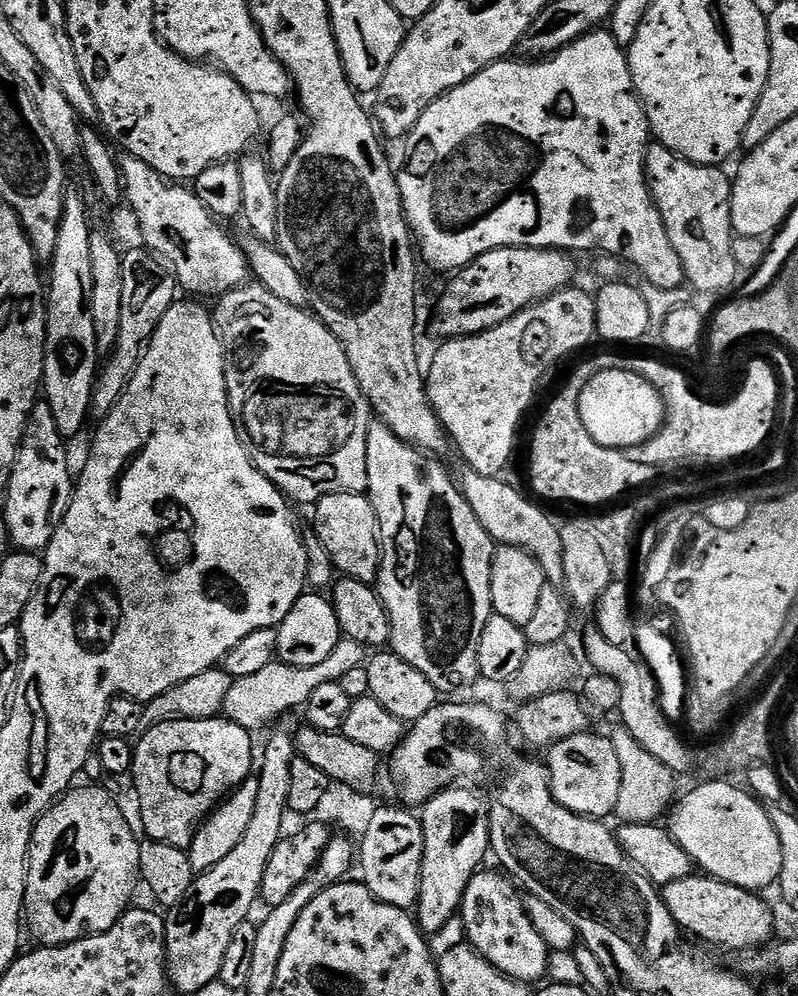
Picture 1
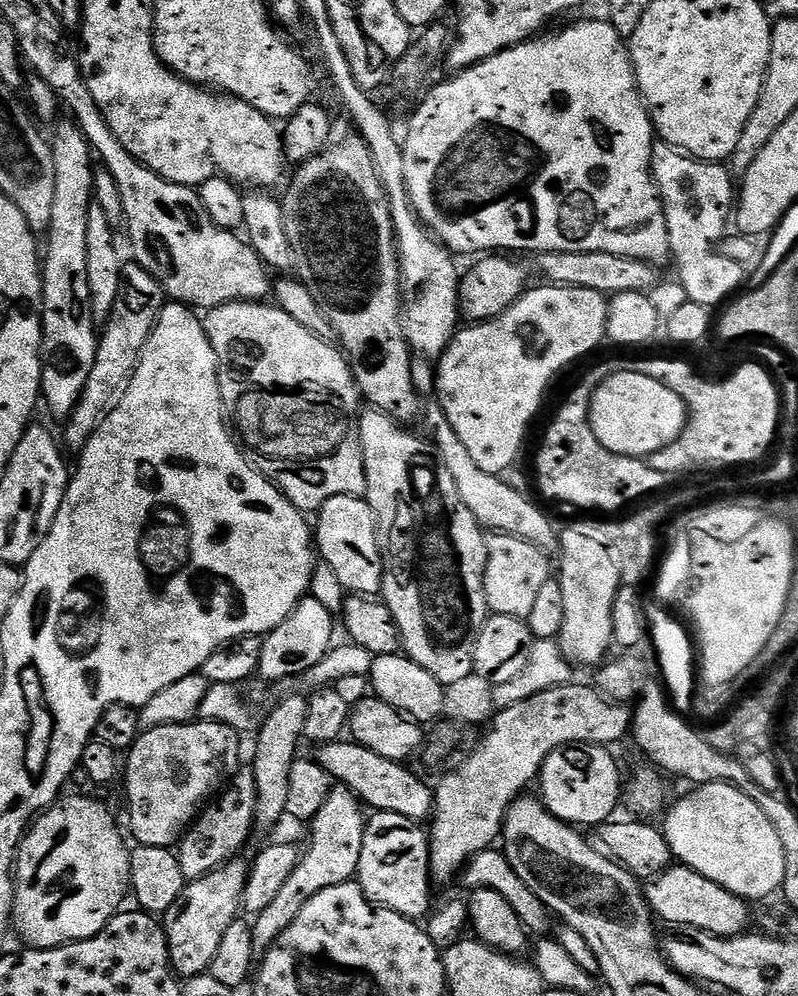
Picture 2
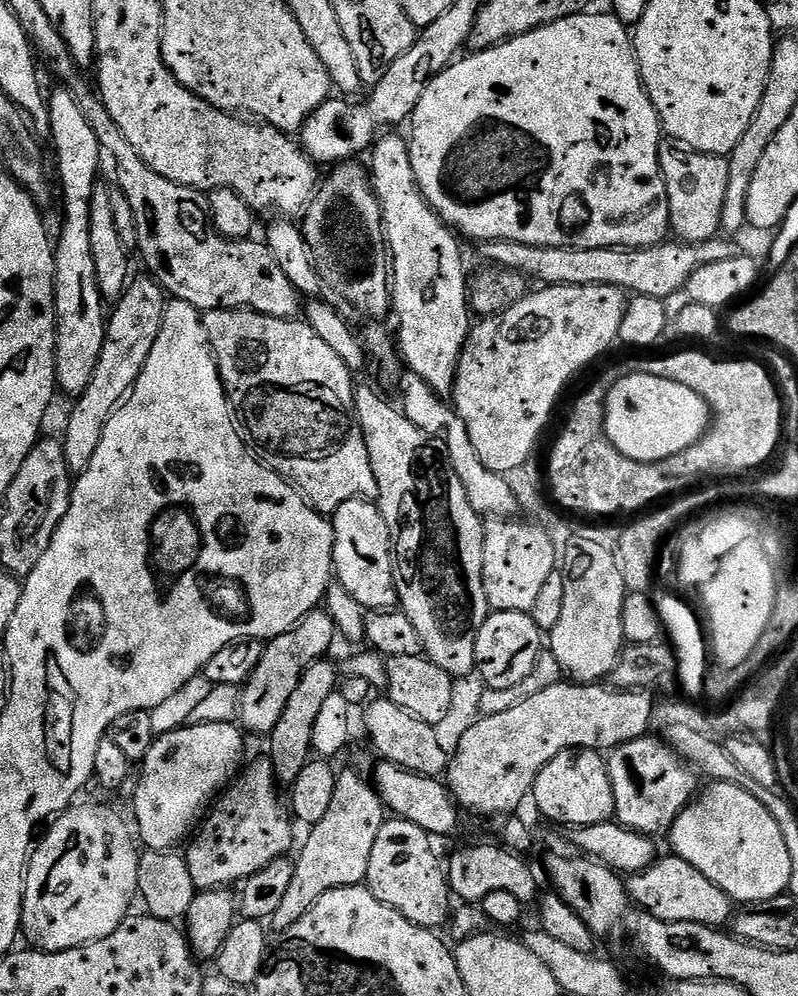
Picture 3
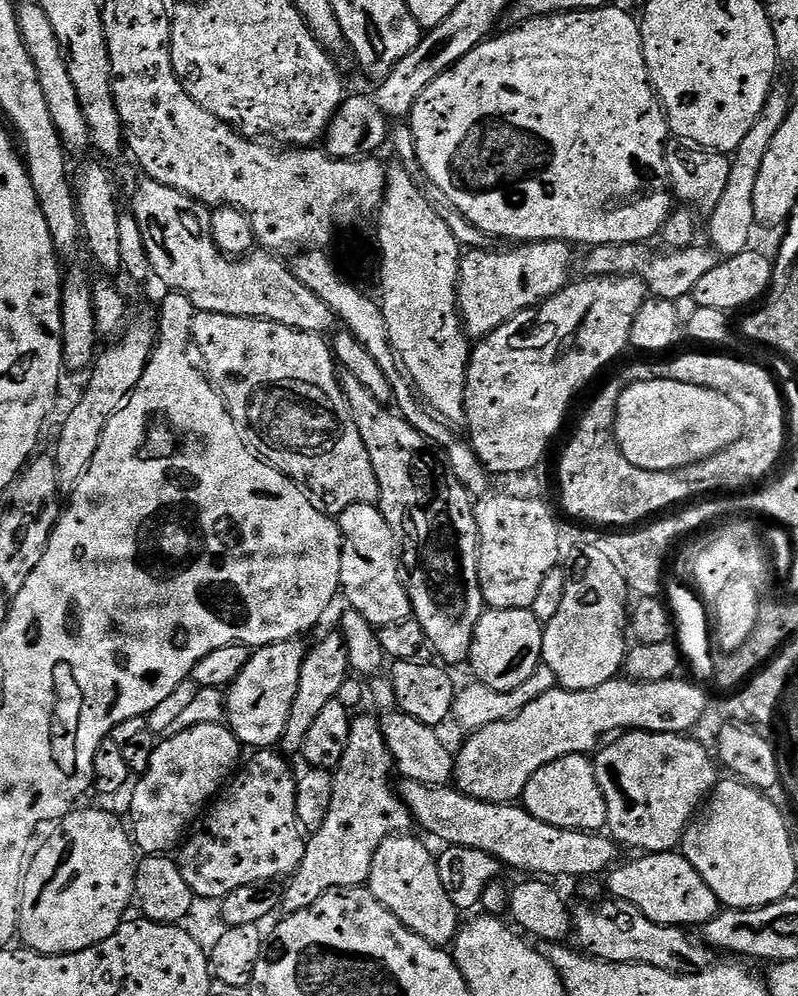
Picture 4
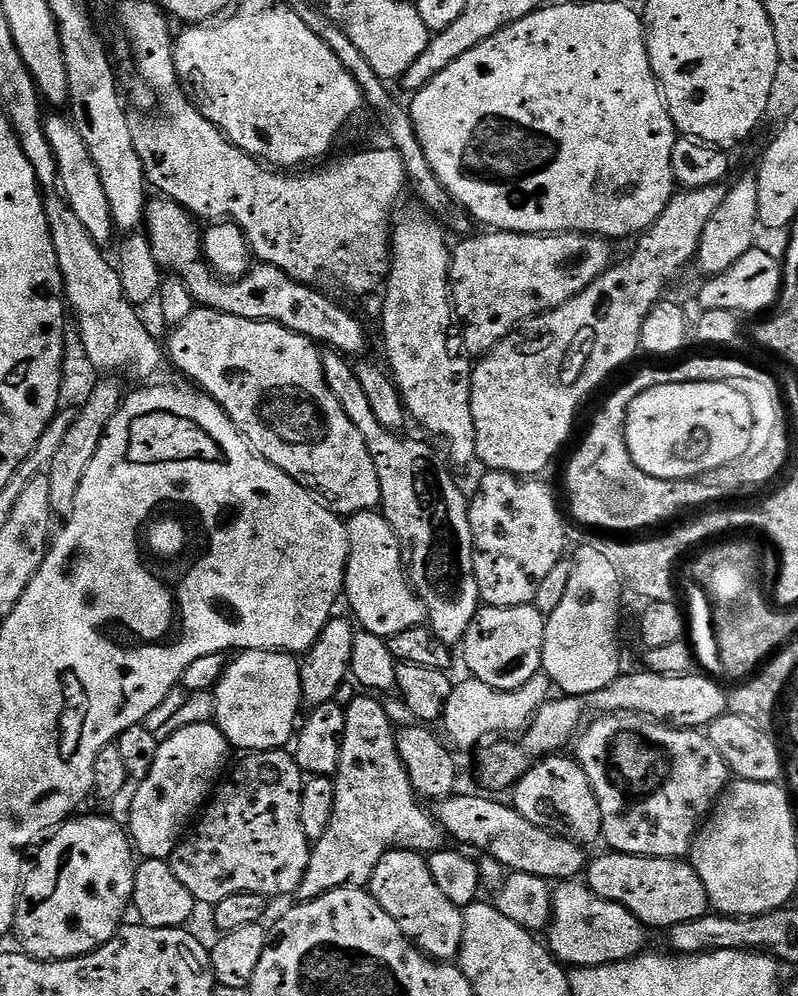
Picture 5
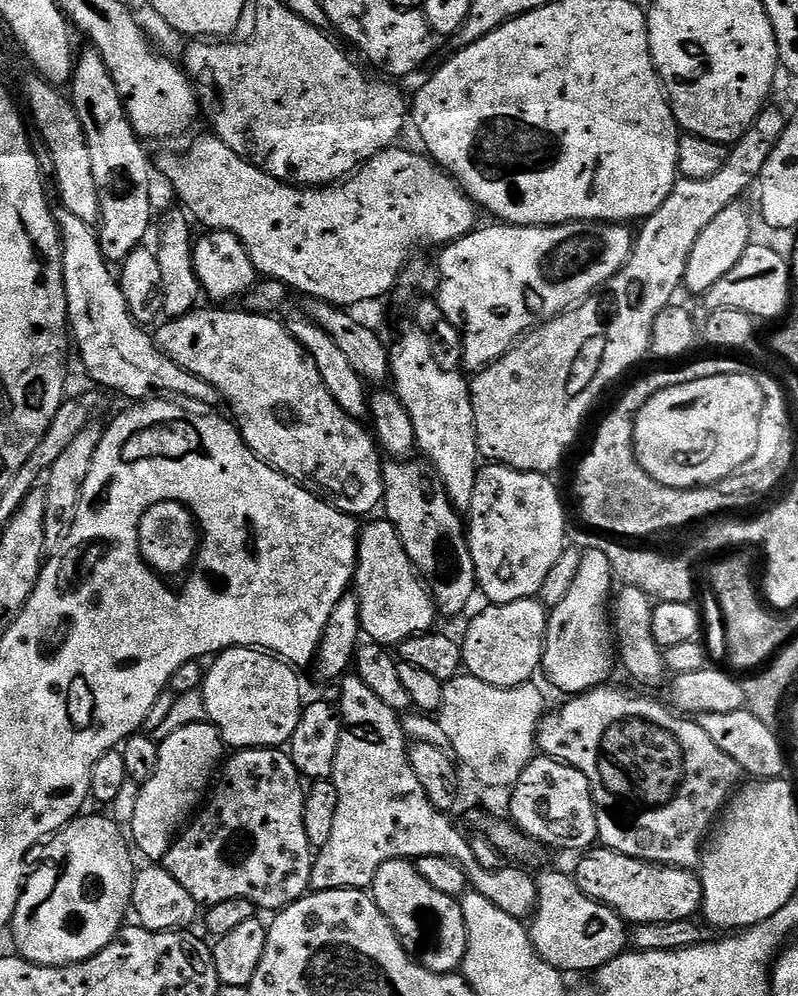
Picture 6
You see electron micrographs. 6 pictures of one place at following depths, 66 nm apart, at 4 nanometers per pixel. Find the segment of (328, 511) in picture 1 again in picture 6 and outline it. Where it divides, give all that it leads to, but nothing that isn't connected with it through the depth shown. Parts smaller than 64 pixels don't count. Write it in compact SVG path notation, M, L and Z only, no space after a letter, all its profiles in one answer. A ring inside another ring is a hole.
M386 518L379 519L373 524L365 523L360 529L354 595L360 600L363 635L373 644L399 646L411 636L433 631L438 613L428 585L420 579L398 538L398 530Z

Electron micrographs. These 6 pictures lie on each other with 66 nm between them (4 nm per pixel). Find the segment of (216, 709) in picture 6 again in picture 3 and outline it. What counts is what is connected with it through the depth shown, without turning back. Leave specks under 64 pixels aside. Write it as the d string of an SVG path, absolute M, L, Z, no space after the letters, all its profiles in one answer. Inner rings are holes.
M317 610L294 625L286 634L267 641L262 662L258 662L254 674L239 693L238 720L239 716L241 720L239 723L249 733L252 731L271 734L274 726L278 726L278 718L282 718L282 710L286 710L286 702L290 702L290 694L294 694L304 671L316 660L325 659L335 640L338 640L336 623L328 617L327 611Z

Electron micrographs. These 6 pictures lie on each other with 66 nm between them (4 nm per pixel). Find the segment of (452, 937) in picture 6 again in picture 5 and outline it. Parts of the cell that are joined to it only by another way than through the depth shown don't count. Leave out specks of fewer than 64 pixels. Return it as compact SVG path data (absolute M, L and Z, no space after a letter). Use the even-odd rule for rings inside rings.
M393 848L378 862L370 885L372 897L398 922L402 934L426 956L441 962L452 962L459 957L464 933L464 914L461 908L434 882L427 859L419 852Z

